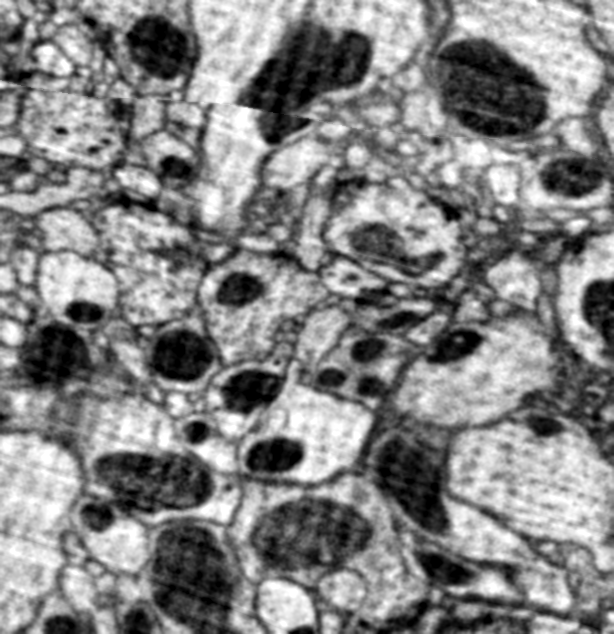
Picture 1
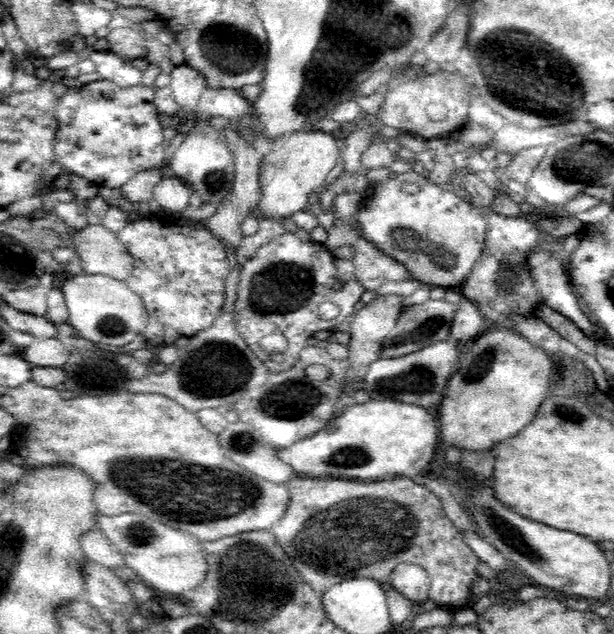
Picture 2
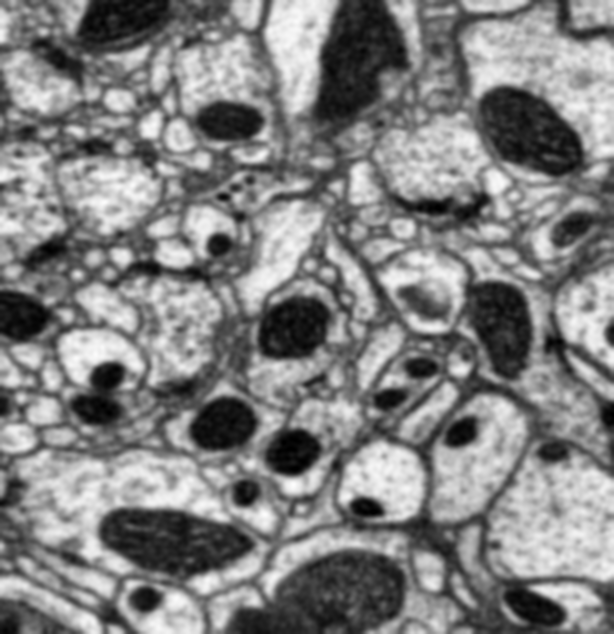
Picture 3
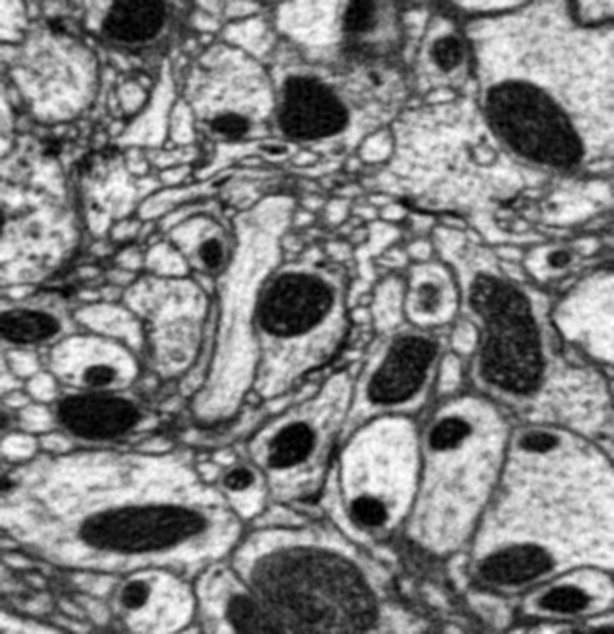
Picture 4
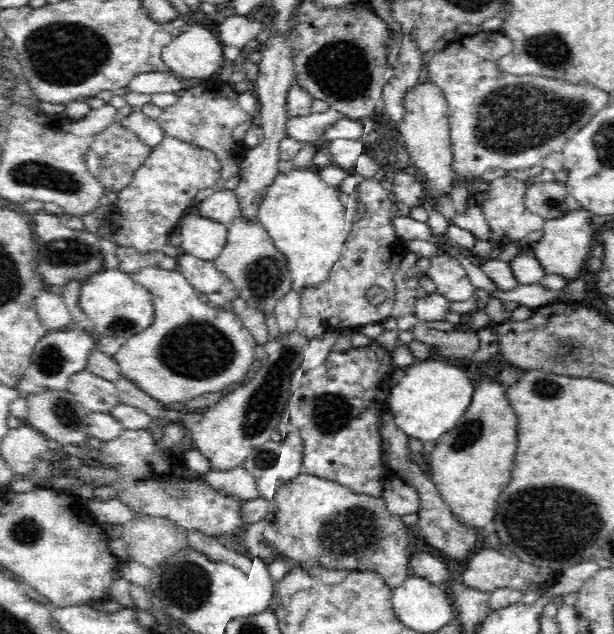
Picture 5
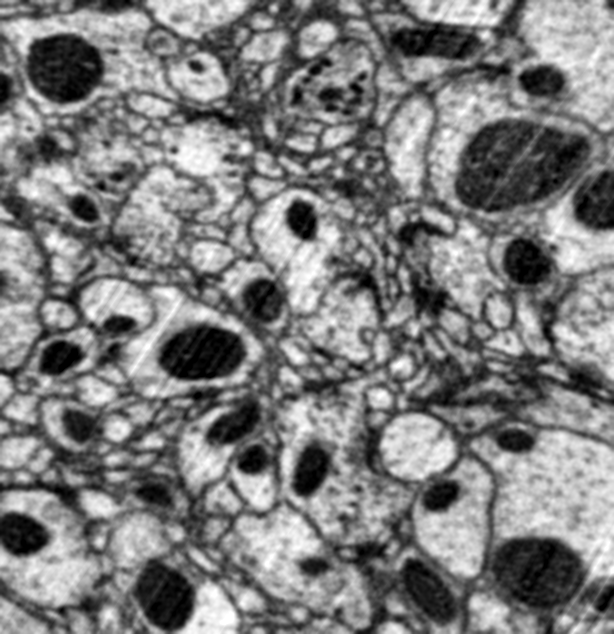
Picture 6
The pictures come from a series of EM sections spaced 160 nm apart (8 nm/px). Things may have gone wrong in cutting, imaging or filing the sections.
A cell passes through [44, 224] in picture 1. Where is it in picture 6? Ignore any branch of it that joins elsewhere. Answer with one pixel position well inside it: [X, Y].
[192, 349]

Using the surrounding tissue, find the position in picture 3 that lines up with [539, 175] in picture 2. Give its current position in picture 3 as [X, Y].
[538, 228]

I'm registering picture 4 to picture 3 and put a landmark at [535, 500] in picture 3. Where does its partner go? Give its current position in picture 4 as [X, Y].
[538, 492]

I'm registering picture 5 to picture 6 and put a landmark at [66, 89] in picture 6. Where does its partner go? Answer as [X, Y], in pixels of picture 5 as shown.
[62, 81]

